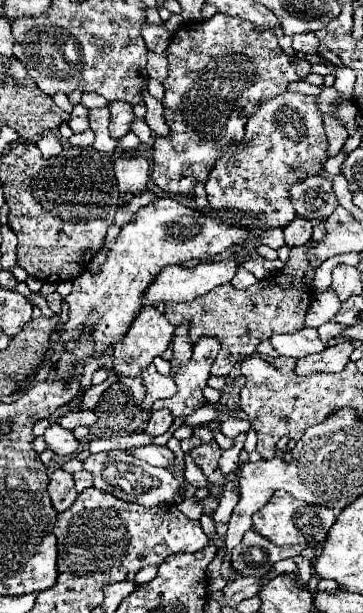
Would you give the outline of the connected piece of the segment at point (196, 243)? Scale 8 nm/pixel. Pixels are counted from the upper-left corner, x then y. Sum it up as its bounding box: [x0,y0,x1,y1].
[44,197,258,365]

